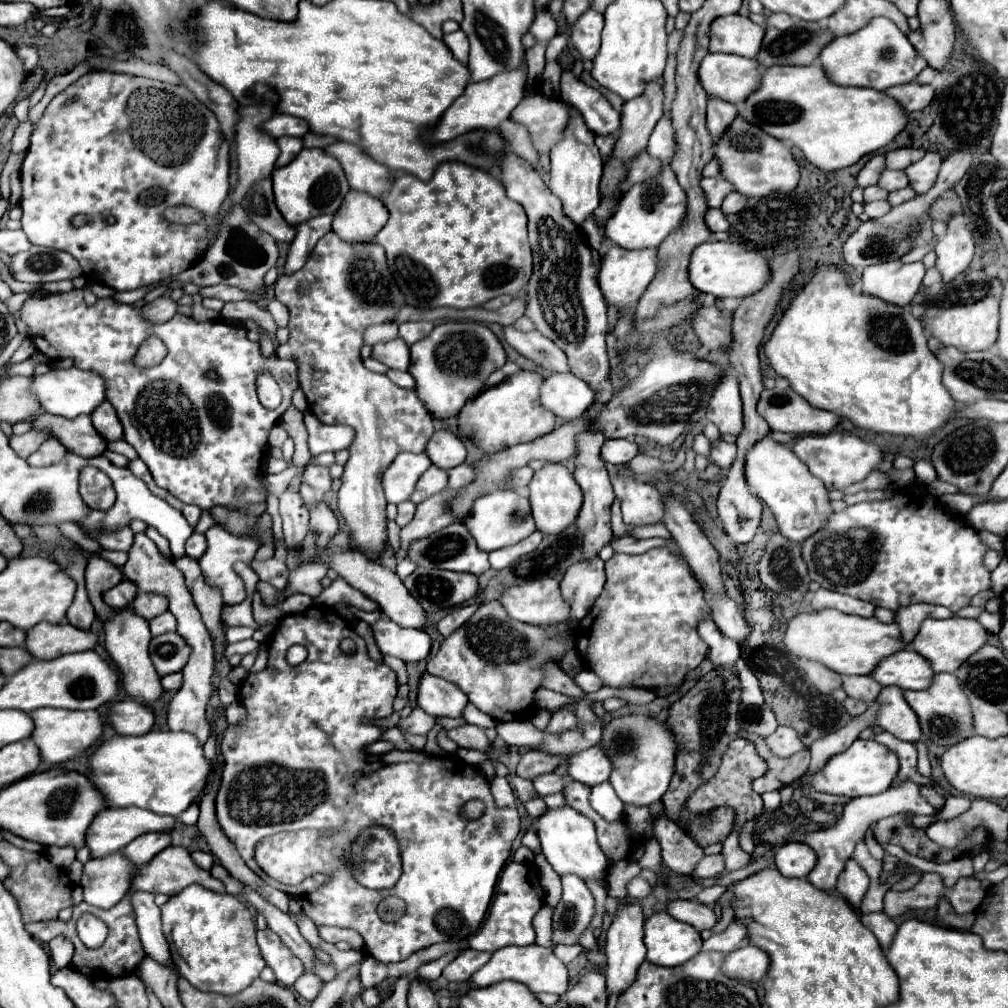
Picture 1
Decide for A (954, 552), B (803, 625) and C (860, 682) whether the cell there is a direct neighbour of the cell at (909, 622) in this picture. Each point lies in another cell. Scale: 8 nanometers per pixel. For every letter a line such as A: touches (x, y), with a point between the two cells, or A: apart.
A: touches (927, 603)
B: touches (900, 632)
C: apart

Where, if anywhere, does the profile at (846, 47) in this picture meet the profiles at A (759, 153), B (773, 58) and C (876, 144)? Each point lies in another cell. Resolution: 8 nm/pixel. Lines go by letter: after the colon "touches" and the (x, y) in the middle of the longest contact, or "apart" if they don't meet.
A: apart
B: touches (822, 49)
C: touches (846, 85)

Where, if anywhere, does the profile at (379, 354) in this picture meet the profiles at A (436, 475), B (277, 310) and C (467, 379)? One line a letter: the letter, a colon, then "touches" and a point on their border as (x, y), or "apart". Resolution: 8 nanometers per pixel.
A: apart
B: apart
C: touches (409, 358)

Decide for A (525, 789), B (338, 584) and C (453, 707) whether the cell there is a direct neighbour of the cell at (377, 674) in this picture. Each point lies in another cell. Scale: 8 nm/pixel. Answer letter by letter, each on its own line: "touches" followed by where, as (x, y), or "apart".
A: apart
B: touches (324, 604)
C: apart

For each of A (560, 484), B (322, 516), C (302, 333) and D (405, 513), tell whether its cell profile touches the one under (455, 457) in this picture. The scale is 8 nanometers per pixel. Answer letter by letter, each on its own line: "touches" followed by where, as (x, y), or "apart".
A: apart
B: apart
C: touches (428, 439)
D: apart

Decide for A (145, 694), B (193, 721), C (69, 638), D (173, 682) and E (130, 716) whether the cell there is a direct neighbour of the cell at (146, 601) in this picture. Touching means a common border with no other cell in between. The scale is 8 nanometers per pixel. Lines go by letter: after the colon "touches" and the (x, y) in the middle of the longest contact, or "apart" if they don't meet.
A: touches (139, 613)
B: touches (158, 593)
C: apart
D: apart
E: apart

